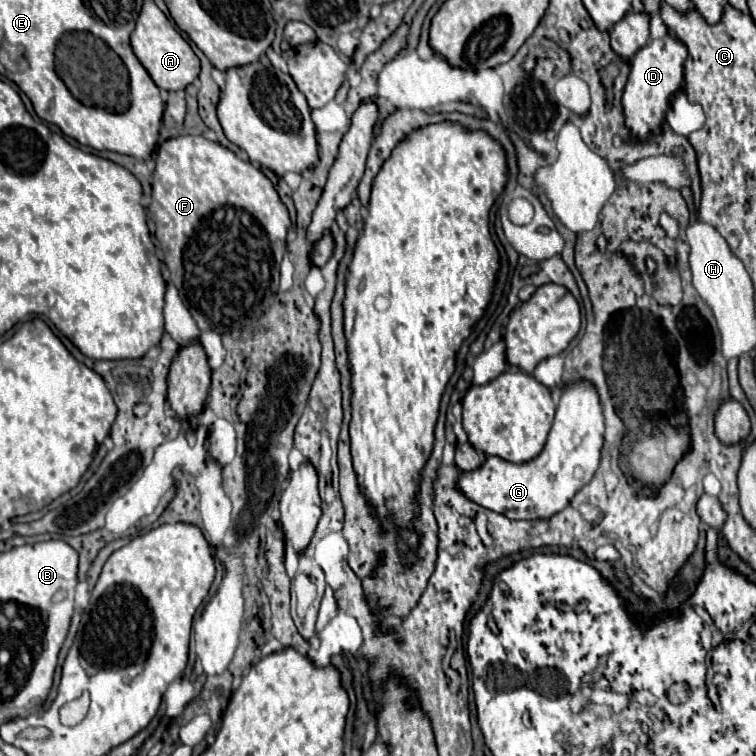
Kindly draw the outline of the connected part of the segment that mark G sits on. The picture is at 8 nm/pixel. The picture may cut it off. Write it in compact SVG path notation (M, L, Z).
M581 378L563 388L557 414L539 456L529 462L513 464L487 456L483 464L471 472L459 472L455 488L471 502L505 514L513 520L551 518L563 510L571 498L593 478L599 466L599 454L605 442L605 416L597 388Z

